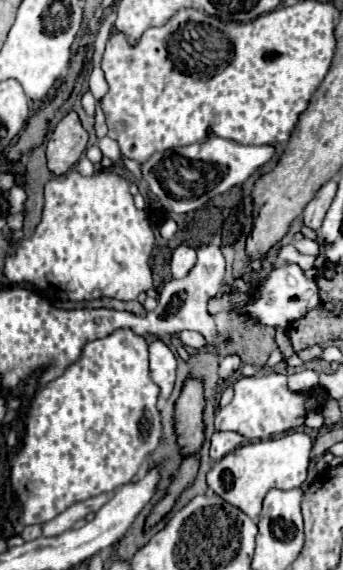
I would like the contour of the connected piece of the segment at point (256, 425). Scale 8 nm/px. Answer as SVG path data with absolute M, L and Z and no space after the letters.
M266 374L240 378L234 384L234 398L228 406L220 408L216 414L216 430L234 430L248 440L268 440L272 436L284 434L292 428L304 426L310 412L322 408L326 400L326 390L316 388L312 392L294 392L288 388L284 374Z

